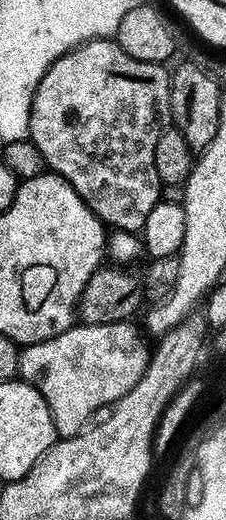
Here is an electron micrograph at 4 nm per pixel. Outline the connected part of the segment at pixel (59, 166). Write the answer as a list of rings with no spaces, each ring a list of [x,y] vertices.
[[[168,71],[164,76],[51,76],[45,73],[41,82],[35,88],[35,97],[31,103],[31,131],[29,138],[41,150],[41,158],[44,165],[54,175],[60,176],[65,182],[69,182],[77,190],[77,194],[97,214],[97,218],[102,220],[108,229],[118,230],[120,232],[142,233],[145,222],[149,218],[149,210],[153,206],[161,203],[161,185],[159,175],[153,162],[153,150],[157,150],[157,138],[163,133],[165,121],[163,119],[170,117],[173,112],[173,93],[171,91],[172,73]]]

